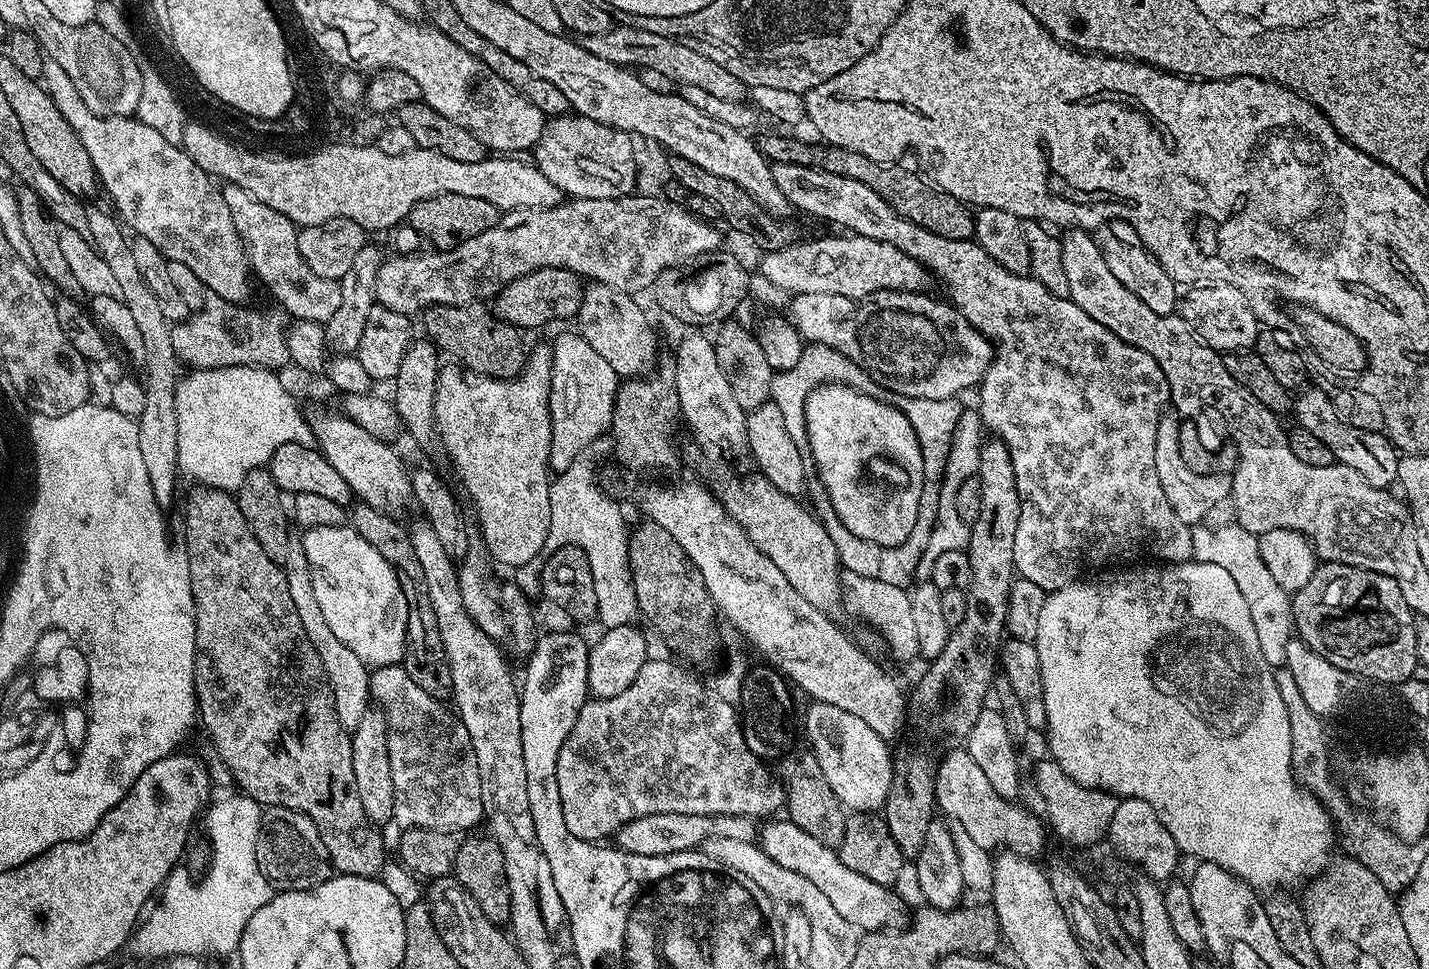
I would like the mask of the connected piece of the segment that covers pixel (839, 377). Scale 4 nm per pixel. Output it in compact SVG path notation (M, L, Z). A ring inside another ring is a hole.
M809 343L805 345L794 368L780 372L775 371L771 378L770 400L781 411L782 418L785 419L786 430L789 431L794 446L797 446L798 452L802 455L802 464L809 476L815 473L815 464L809 446L809 436L806 434L805 402L814 389L823 387L825 384L844 384L849 388L856 388L876 400L887 401L890 396L888 388L871 372L866 371L860 364L854 363L852 359L846 358L840 351L825 344Z

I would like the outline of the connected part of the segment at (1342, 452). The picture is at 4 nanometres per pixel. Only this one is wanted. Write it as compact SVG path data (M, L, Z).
M1305 387L1295 397L1295 423L1299 427L1310 430L1310 434L1315 434L1321 442L1326 442L1326 446L1330 446L1330 454L1334 454L1336 463L1350 466L1350 470L1358 470L1358 474L1362 474L1362 478L1366 478L1366 482L1370 486L1385 490L1391 489L1393 487L1391 484L1397 483L1396 475L1400 465L1396 445L1383 431L1358 430L1354 426L1342 422L1342 418L1338 418L1338 410L1334 410L1331 395L1327 391L1324 393L1320 388L1312 387Z

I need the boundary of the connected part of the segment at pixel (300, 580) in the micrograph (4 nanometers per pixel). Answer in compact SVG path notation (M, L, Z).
M292 538L289 544L290 554L286 554L286 562L282 565L286 574L286 586L290 586L290 598L294 598L294 610L298 610L298 618L302 618L302 630L306 630L306 638L310 638L310 646L318 650L322 670L326 674L334 698L334 710L338 714L338 722L345 730L351 730L358 726L362 714L370 707L368 690L370 668L362 658L358 658L358 654L354 654L354 650L350 650L350 646L338 642L336 635L330 631L330 626L326 626L326 618L314 598L314 584L310 578L303 543L299 539Z

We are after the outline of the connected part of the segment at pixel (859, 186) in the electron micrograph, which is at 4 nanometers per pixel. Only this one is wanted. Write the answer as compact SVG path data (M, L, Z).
M773 163L771 167L774 181L796 212L798 210L805 212L808 216L817 216L820 220L829 220L830 223L840 227L837 229L847 230L849 233L866 238L874 238L878 242L890 242L890 246L898 246L898 250L902 250L910 258L924 265L933 277L938 276L948 284L949 297L947 296L947 299L952 307L957 308L987 340L991 340L995 345L992 364L978 385L978 393L980 392L978 411L985 429L1003 442L1006 450L1010 450L1010 462L1014 466L1014 478L1018 482L1020 521L1018 530L1014 534L1014 562L1019 579L1029 580L1037 586L1042 586L1042 590L1047 594L1081 579L1083 572L1080 571L1083 568L1104 568L1107 564L1124 566L1129 562L1185 564L1193 559L1193 529L1186 522L1182 522L1182 518L1174 514L1170 502L1166 502L1166 494L1158 482L1158 469L1154 467L1154 446L1158 442L1158 422L1169 407L1170 397L1166 374L1162 374L1162 366L1158 366L1158 362L1154 362L1154 358L1150 358L1146 350L1122 342L1122 338L1106 330L1102 322L1090 318L1090 314L1086 314L1086 310L1082 310L1082 306L1078 306L1071 298L1050 294L1050 290L1046 290L1046 286L1042 286L1042 282L1038 282L1035 276L1031 274L1019 276L1006 270L1001 264L994 262L994 258L990 258L990 254L986 254L986 250L982 250L982 246L977 244L975 239L951 240L908 221L902 214L896 213L889 202L880 198L874 190L870 190L869 186L855 181L854 178L824 172L810 165Z

